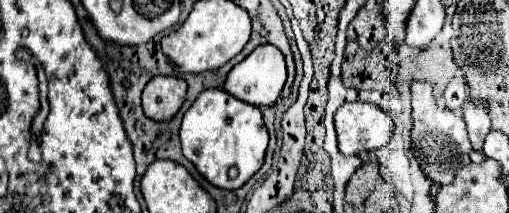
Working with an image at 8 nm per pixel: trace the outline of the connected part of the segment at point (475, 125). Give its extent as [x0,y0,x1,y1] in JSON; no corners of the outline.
[463,97,491,151]

